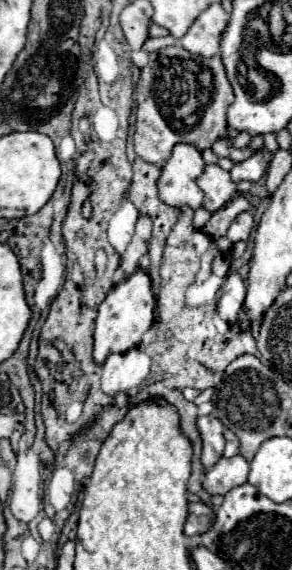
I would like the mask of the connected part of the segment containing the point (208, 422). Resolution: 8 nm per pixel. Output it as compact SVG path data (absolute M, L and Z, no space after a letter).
M198 417L196 425L198 425L200 437L202 437L200 461L202 461L204 469L210 469L222 457L222 451L224 451L224 437L222 437L224 425L214 417Z

